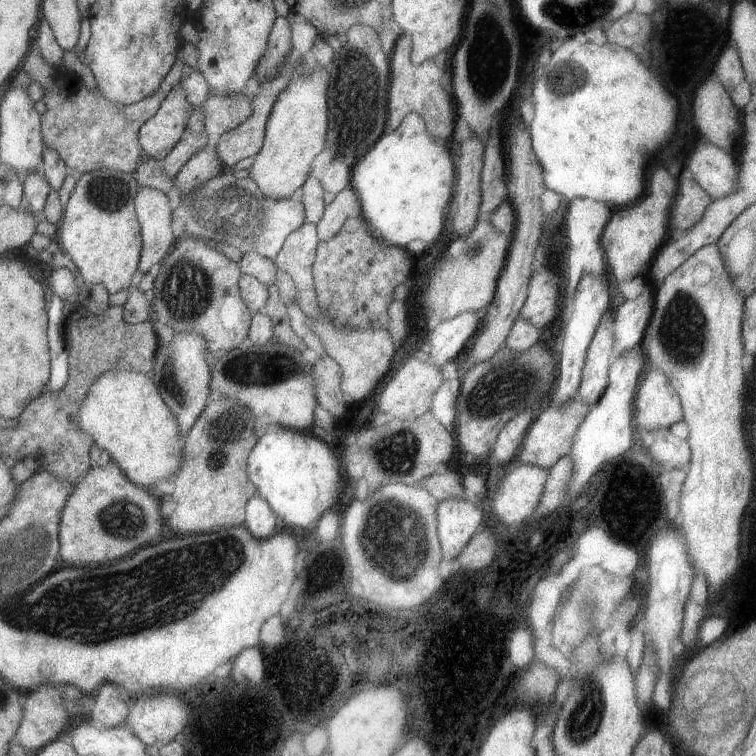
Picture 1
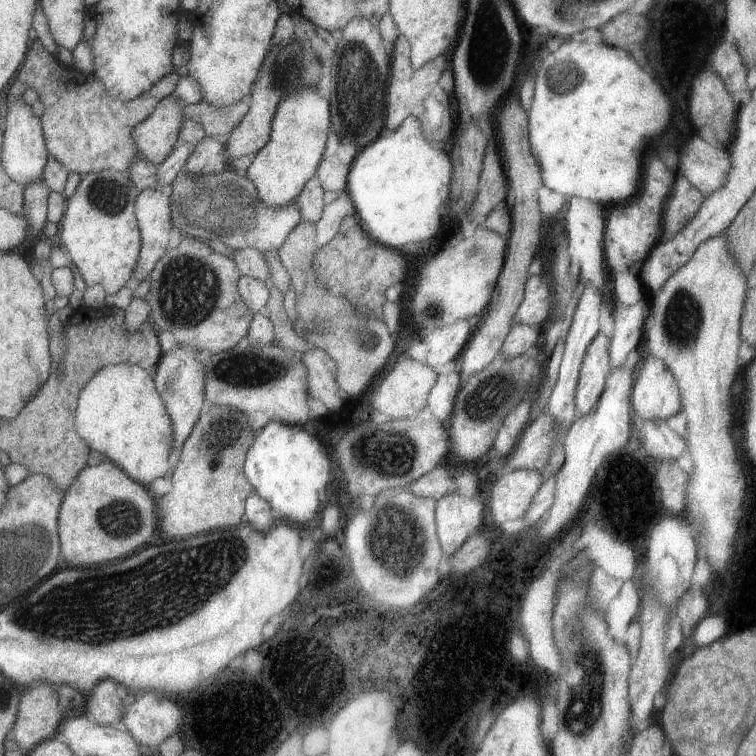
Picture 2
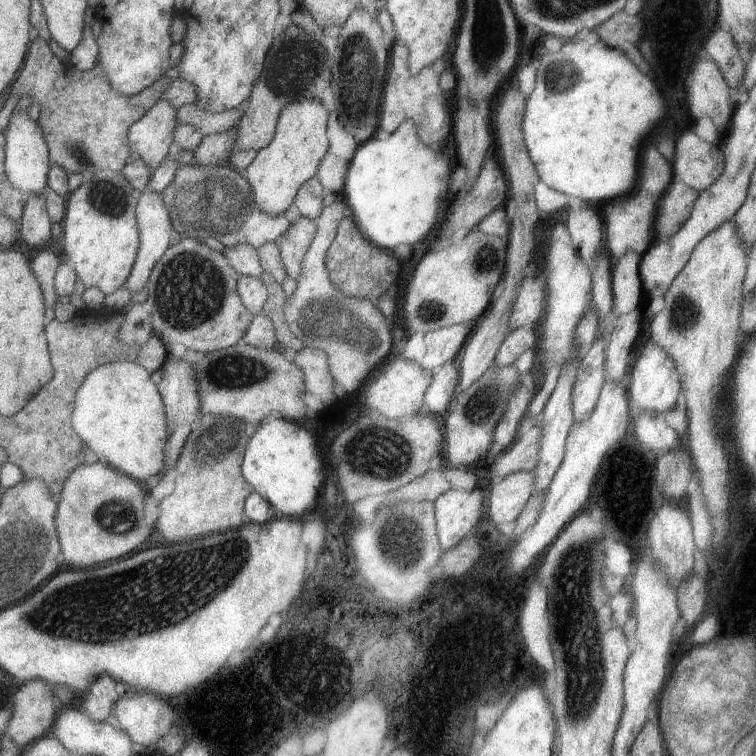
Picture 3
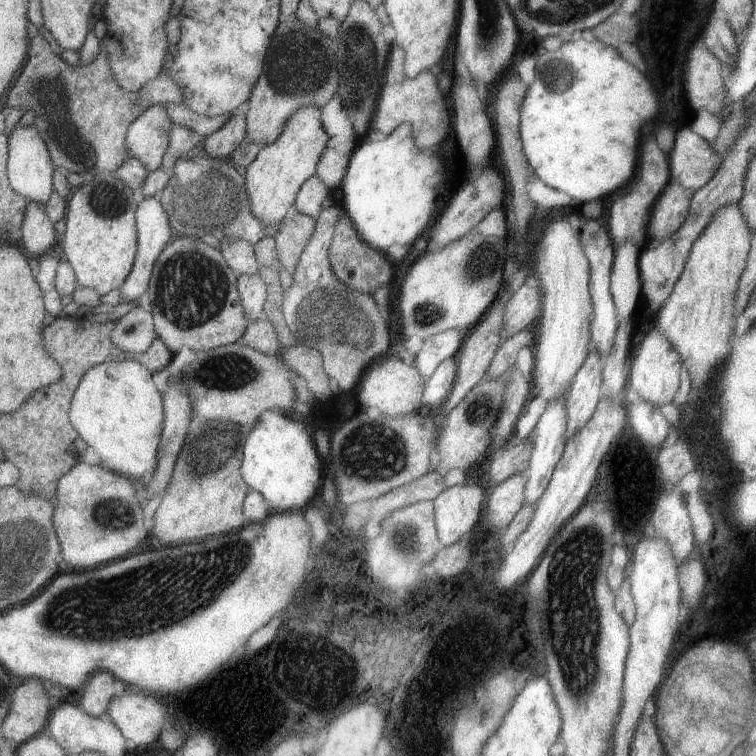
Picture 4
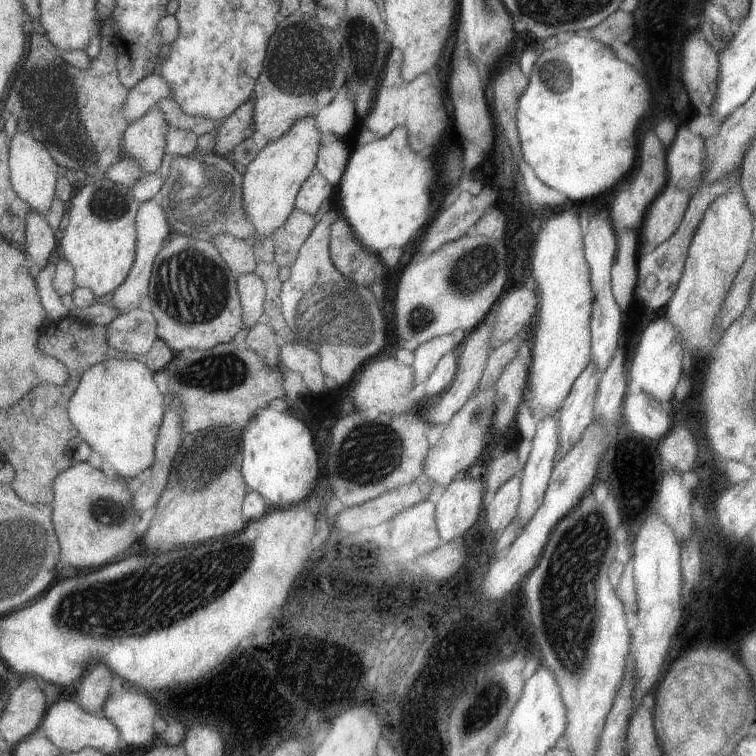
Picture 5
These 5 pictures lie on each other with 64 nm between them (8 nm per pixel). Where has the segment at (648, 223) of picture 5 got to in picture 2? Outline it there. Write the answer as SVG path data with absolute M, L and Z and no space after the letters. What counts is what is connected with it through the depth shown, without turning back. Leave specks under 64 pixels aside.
M675 176L671 192L667 194L663 206L661 206L661 240L669 242L695 214L703 200L703 194L683 178Z

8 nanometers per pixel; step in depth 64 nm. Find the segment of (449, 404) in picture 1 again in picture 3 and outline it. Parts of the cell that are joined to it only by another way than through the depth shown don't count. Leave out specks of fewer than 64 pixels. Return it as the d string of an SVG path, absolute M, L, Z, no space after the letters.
M447 360L443 362L429 380L429 386L423 394L423 406L439 416L439 420L445 418L449 404L453 402L453 390L459 380L459 368L457 360Z

